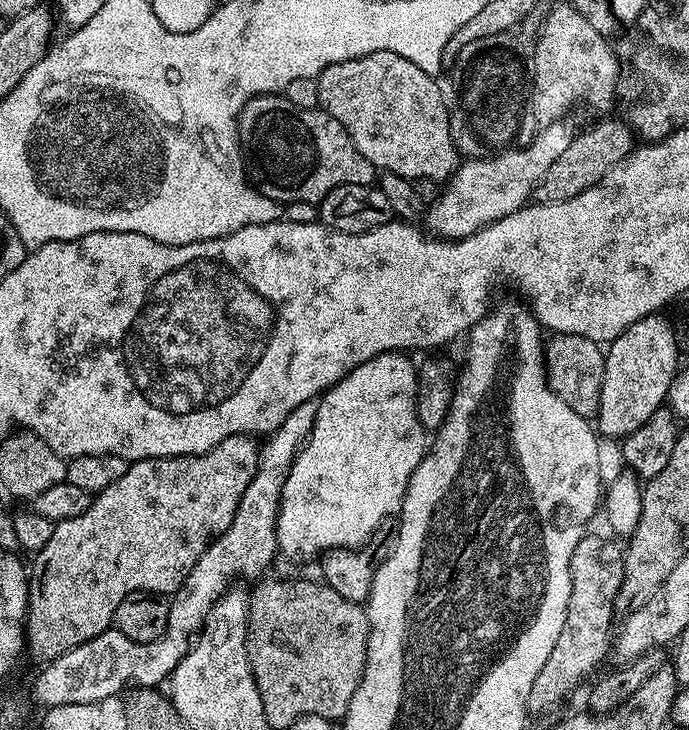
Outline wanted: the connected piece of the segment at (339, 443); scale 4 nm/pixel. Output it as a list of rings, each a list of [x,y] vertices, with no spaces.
[[[380,352],[374,358],[362,362],[353,372],[349,372],[343,380],[339,380],[332,388],[319,397],[320,405],[318,406],[318,418],[314,418],[314,430],[310,430],[307,442],[300,447],[300,453],[296,455],[296,461],[292,464],[290,474],[286,478],[286,486],[282,486],[280,495],[280,509],[276,519],[276,547],[281,553],[284,552],[294,559],[300,560],[303,556],[316,556],[329,552],[332,548],[359,548],[372,537],[373,530],[380,524],[385,523],[389,518],[395,517],[400,511],[406,486],[418,470],[426,451],[426,440],[424,436],[426,429],[422,422],[418,422],[416,413],[416,374],[418,371],[415,363],[411,364],[407,360],[407,355],[400,352]]]

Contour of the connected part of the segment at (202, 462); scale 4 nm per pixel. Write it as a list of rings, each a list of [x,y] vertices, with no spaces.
[[[231,436],[222,442],[218,442],[218,446],[214,446],[209,452],[203,452],[200,456],[163,456],[162,458],[150,458],[149,460],[131,461],[126,470],[126,474],[122,474],[122,478],[118,478],[118,482],[106,486],[106,490],[95,493],[92,496],[90,506],[86,506],[86,510],[82,510],[82,514],[78,514],[78,518],[66,518],[65,520],[57,520],[54,523],[54,534],[50,534],[50,542],[46,542],[46,546],[42,546],[40,552],[35,553],[33,564],[30,564],[30,575],[28,578],[28,614],[26,617],[26,652],[32,655],[39,662],[47,662],[58,658],[62,654],[66,654],[66,650],[74,650],[74,646],[82,646],[82,642],[90,642],[90,638],[94,638],[98,634],[109,631],[113,627],[112,616],[118,610],[118,602],[122,602],[122,598],[129,596],[131,592],[155,592],[157,594],[175,594],[182,586],[182,582],[186,578],[186,574],[198,562],[198,558],[202,558],[202,554],[208,549],[209,543],[221,536],[228,529],[230,522],[234,522],[234,514],[238,510],[238,502],[242,502],[242,494],[246,492],[246,486],[250,486],[250,478],[254,478],[256,467],[258,466],[258,458],[260,457],[261,445],[257,443],[251,436]]]

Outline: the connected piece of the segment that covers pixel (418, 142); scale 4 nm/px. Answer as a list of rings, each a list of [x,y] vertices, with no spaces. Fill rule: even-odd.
[[[389,52],[366,54],[362,58],[331,64],[318,77],[319,107],[323,108],[350,134],[354,146],[381,173],[393,172],[413,182],[420,180],[447,181],[458,167],[456,144],[452,140],[450,108],[444,105],[437,81],[426,70],[414,66],[406,58]]]

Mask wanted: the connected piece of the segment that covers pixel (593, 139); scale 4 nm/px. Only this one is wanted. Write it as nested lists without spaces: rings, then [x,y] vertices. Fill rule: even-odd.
[[[623,119],[620,120],[604,120],[586,132],[581,131],[574,142],[570,142],[569,148],[550,165],[550,170],[542,174],[534,193],[535,199],[541,204],[566,202],[582,194],[582,190],[590,190],[590,186],[602,182],[605,174],[618,162],[622,162],[622,158],[629,156],[634,147],[631,127]]]

